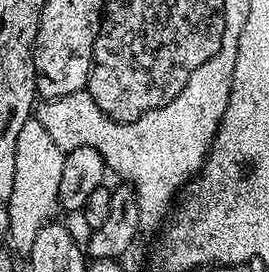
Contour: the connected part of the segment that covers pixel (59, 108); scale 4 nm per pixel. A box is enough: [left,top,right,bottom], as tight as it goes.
[34,38,238,234]

